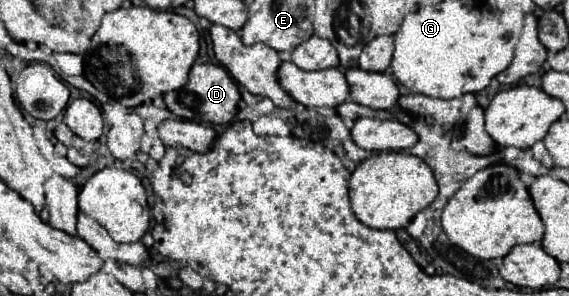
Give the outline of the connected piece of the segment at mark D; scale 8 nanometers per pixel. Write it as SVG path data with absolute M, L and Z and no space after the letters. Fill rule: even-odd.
M195 61L187 74L187 84L183 88L163 94L165 108L171 110L173 116L211 125L228 125L234 122L240 100L241 95L234 80L221 66L211 62Z

